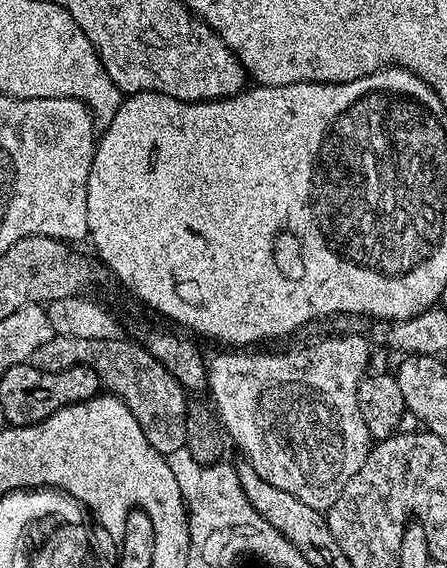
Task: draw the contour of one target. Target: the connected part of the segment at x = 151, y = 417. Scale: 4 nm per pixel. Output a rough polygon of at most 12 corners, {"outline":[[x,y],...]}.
{"outline":[[53,335],[35,370],[87,366],[160,456],[185,447],[190,401],[146,350]]}

